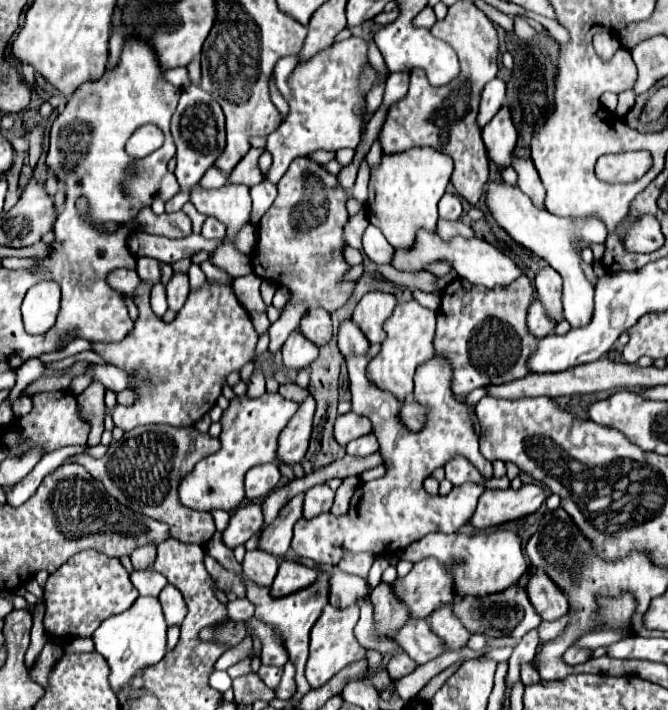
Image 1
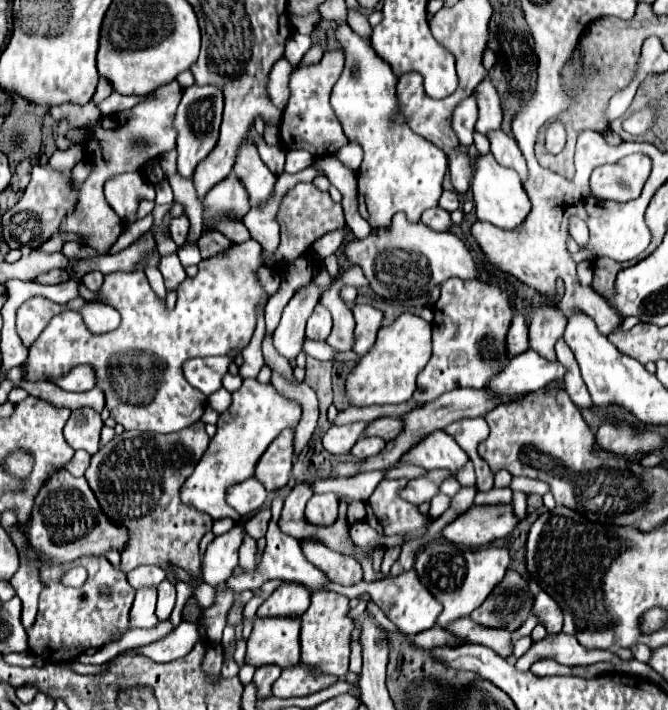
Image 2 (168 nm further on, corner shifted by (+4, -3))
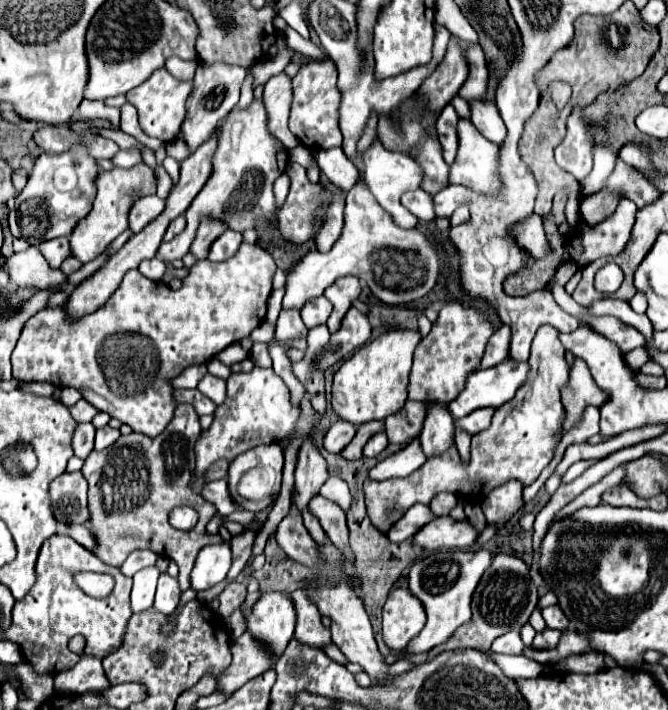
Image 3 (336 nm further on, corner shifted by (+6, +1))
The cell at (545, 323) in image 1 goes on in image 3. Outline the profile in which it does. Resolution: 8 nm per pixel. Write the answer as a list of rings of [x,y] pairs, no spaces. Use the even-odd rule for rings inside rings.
[[[506,324],[502,328],[498,328],[496,334],[488,342],[488,350],[484,352],[484,362],[480,364],[480,368],[488,368],[488,366],[494,366],[494,364],[500,364],[502,360],[506,360],[508,348],[510,348],[510,338],[512,338],[512,330]]]

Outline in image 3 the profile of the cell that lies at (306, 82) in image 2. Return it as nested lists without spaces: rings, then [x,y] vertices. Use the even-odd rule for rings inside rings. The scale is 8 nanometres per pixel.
[[[330,58],[320,62],[308,62],[300,68],[300,72],[292,78],[292,110],[290,110],[290,132],[298,136],[298,140],[310,150],[322,150],[342,144],[342,134],[338,128],[338,106],[340,92],[336,90],[338,70]]]

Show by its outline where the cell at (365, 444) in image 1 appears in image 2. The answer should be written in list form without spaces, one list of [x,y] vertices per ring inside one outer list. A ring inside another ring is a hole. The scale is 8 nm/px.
[[[360,438],[354,448],[352,448],[352,454],[360,460],[364,458],[370,458],[370,456],[376,456],[382,448],[386,446],[386,442],[382,438]]]

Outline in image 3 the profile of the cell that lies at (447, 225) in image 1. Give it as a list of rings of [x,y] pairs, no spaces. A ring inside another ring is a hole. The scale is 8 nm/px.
[[[416,190],[412,194],[404,194],[402,202],[422,222],[432,222],[436,218],[436,214],[434,214],[434,200],[424,190]]]

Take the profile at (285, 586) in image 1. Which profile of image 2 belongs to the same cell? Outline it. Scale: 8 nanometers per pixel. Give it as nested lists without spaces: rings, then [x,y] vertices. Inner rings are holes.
[[[284,584],[258,608],[258,618],[300,618],[310,606],[310,592],[302,584]]]

